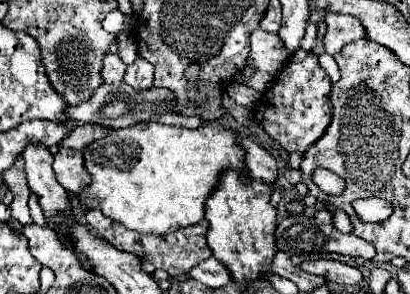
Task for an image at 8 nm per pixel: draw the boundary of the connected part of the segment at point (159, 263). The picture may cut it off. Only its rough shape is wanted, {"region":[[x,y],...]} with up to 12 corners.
{"region":[[100,214],[92,228],[178,278],[212,256],[208,222],[152,236]]}

